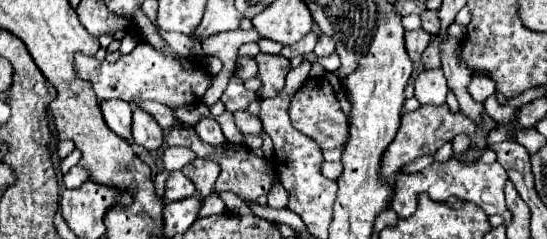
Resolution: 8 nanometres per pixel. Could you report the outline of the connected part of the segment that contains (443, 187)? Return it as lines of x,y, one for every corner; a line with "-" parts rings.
452,156
450,160
434,162
428,168
416,172
416,174
398,174
396,196
394,196
392,208
396,210
396,214
400,218
408,218
416,210
416,196
420,192
428,192
428,196
432,196
432,200
436,200
436,202
446,202
450,196
456,196
460,200
478,204
490,216
492,214
502,214
506,210
506,204
504,204
506,182
508,182
508,176
498,162
494,162
494,164
474,162
472,166
466,166

